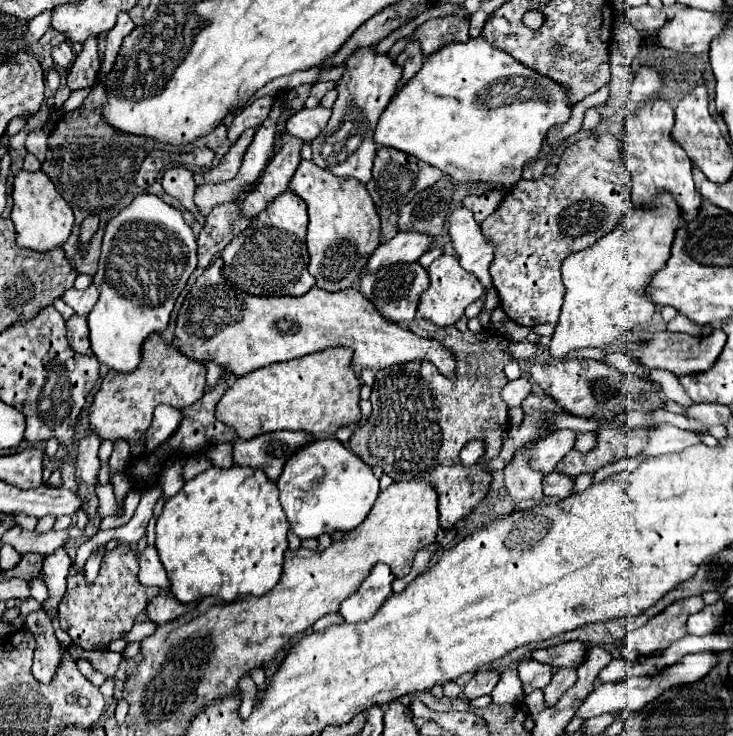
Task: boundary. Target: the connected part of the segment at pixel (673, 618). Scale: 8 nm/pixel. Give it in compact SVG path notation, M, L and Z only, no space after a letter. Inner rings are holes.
M700 597L680 599L668 605L660 615L652 617L644 627L626 635L624 645L634 649L642 657L650 657L656 651L664 651L670 643L686 635L686 621L692 613L700 611L704 601Z

